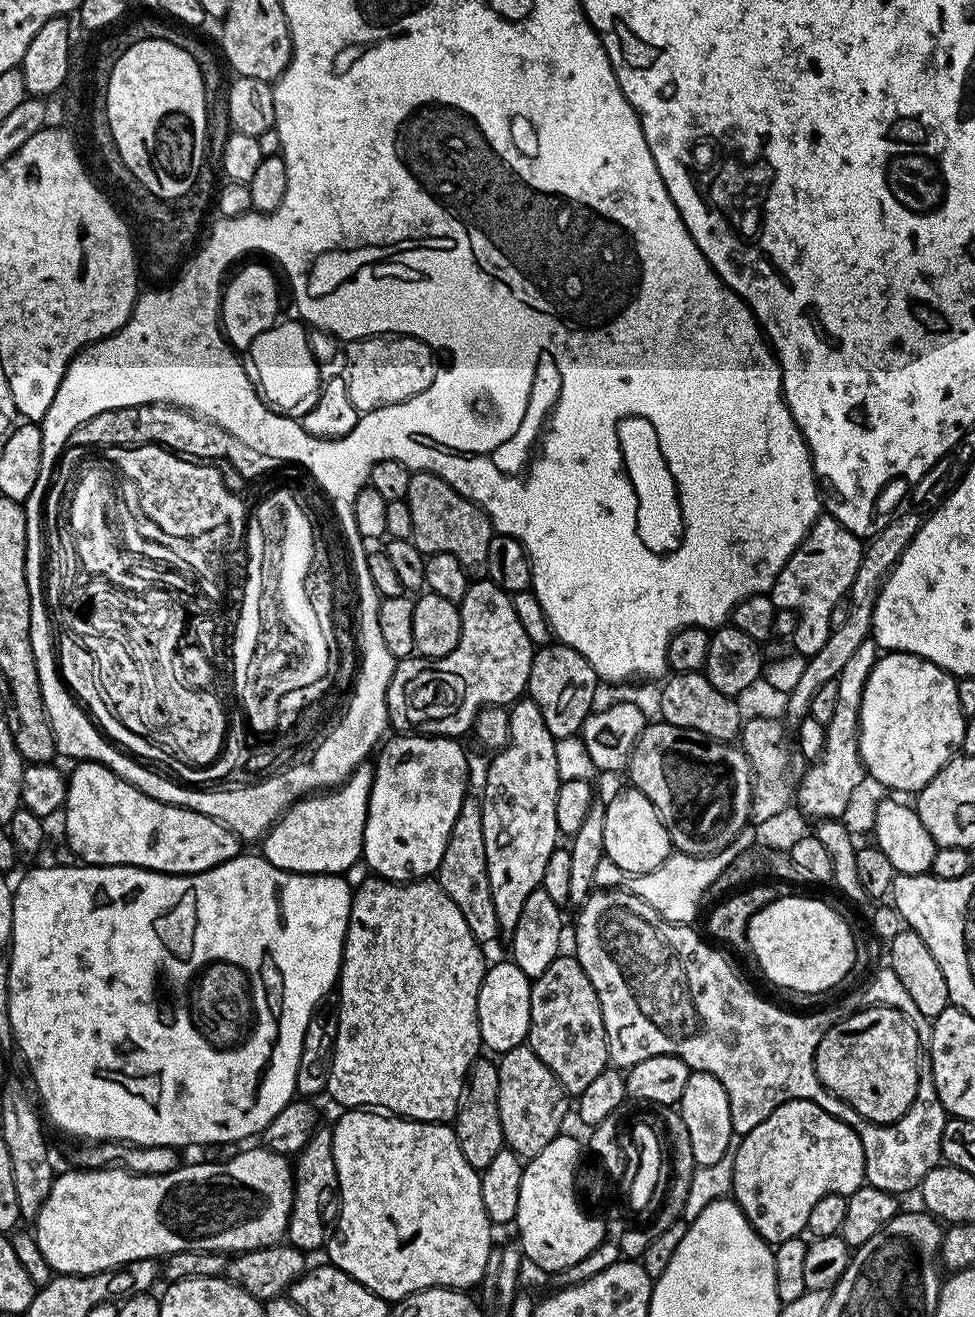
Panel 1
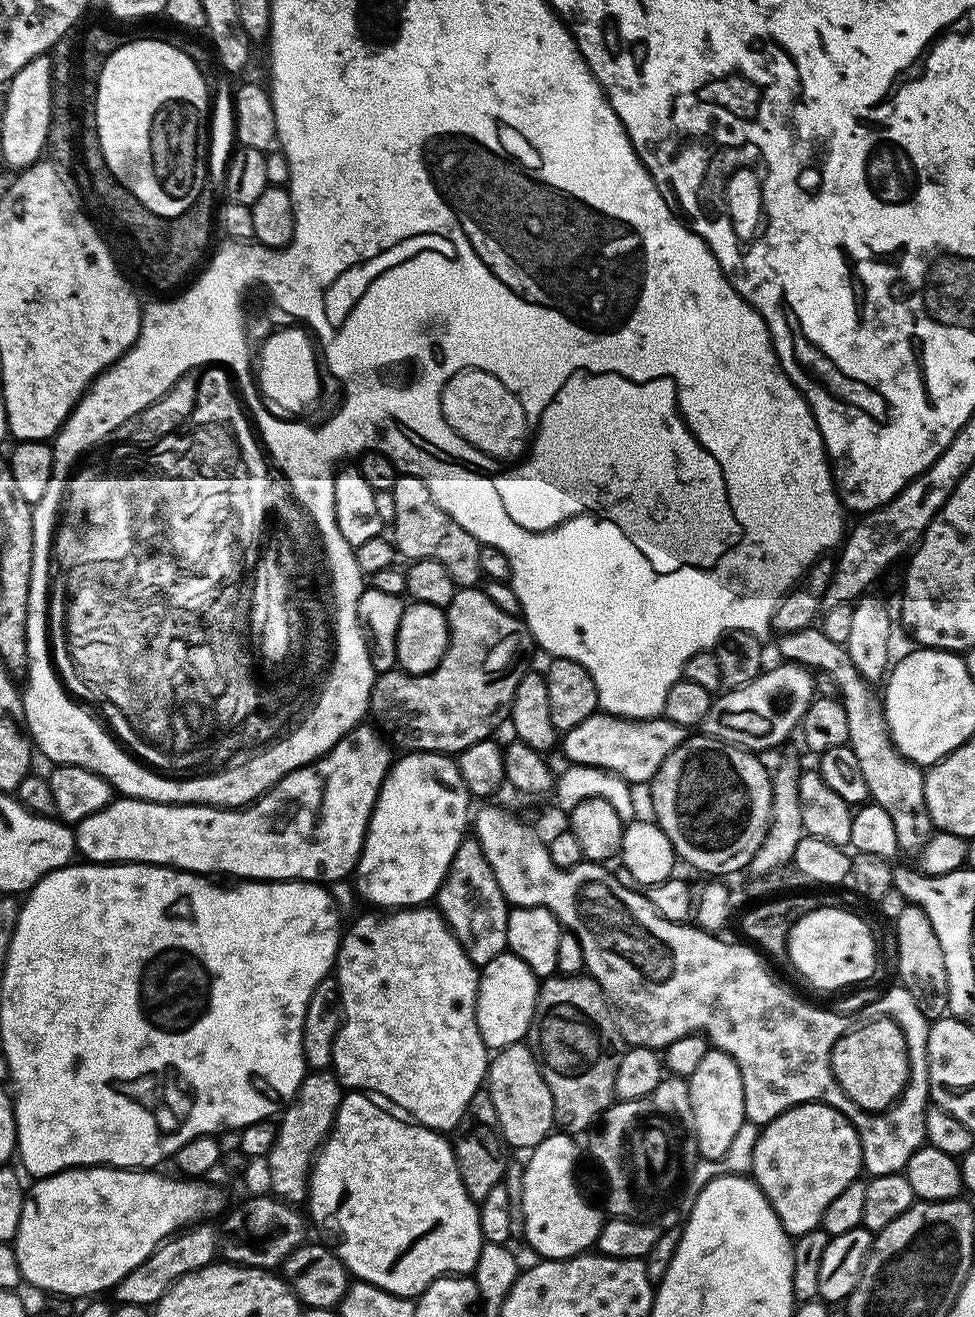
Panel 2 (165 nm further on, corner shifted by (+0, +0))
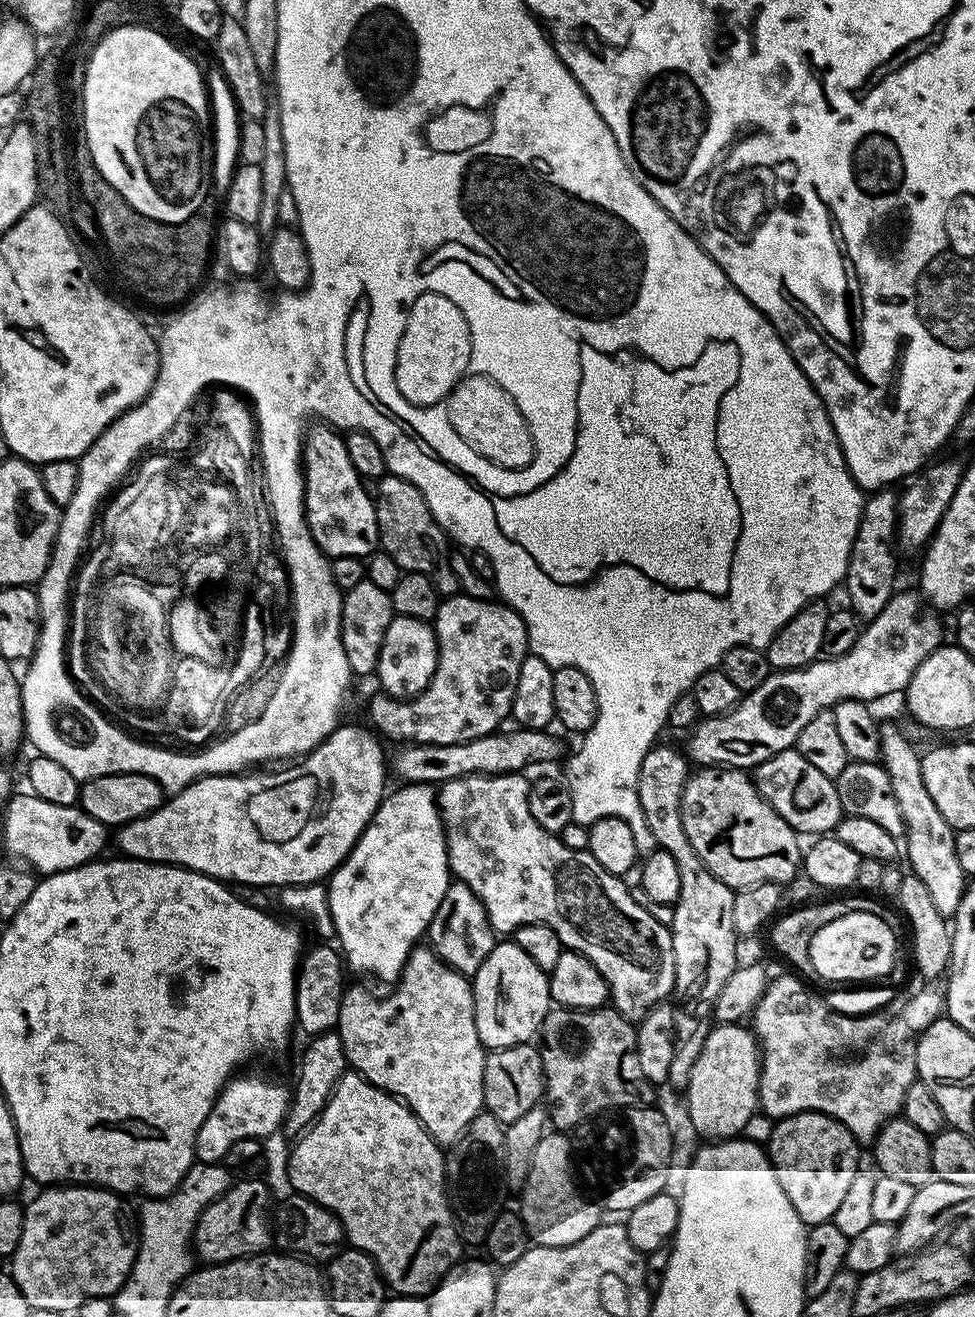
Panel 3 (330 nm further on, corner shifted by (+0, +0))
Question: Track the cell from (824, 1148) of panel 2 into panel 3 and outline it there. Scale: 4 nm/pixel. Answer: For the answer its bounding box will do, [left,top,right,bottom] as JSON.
[766,1112,861,1226]

